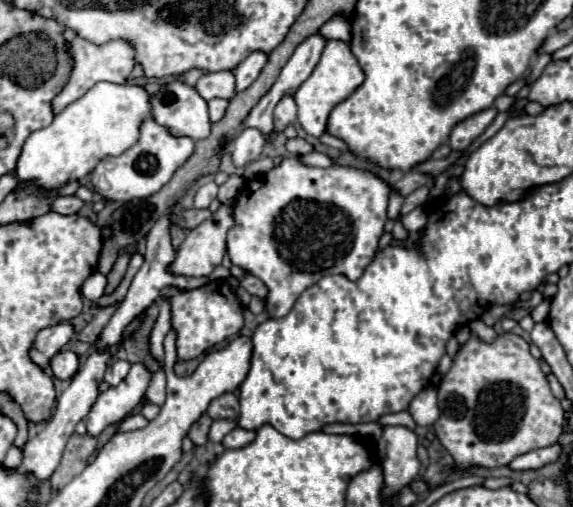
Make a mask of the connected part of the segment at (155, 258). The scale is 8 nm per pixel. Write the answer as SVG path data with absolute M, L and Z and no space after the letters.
M162 216L156 226L152 226L152 230L146 236L146 254L144 254L144 264L142 268L136 272L136 276L132 278L132 284L124 296L124 300L118 304L114 316L108 320L108 324L102 328L102 332L96 338L94 350L102 352L114 344L118 344L122 340L122 332L126 330L126 326L140 314L144 312L160 294L160 290L164 286L178 286L178 288L198 288L200 286L200 278L188 278L188 276L172 276L168 272L168 264L174 260L174 248L170 244L170 220L168 216Z

